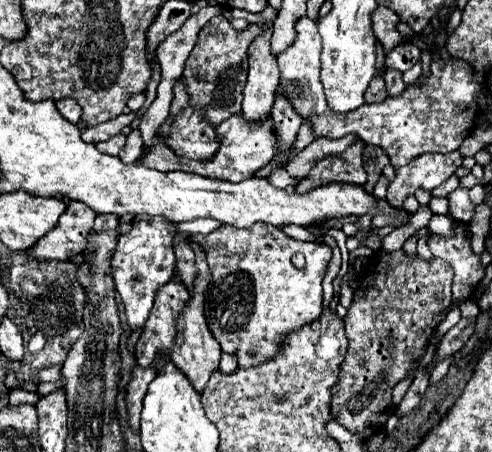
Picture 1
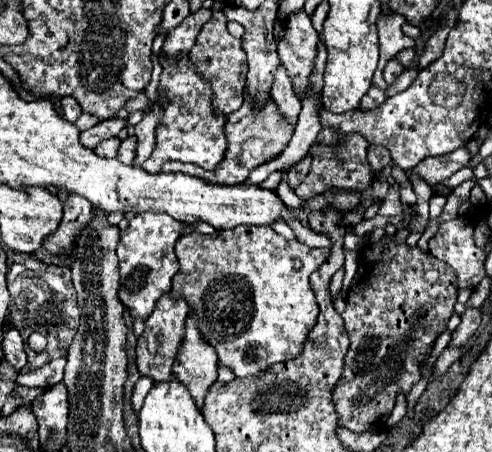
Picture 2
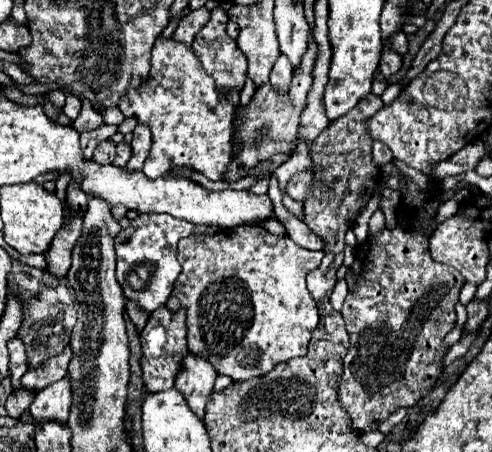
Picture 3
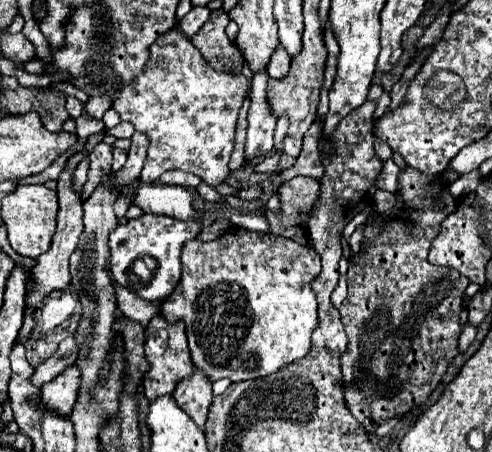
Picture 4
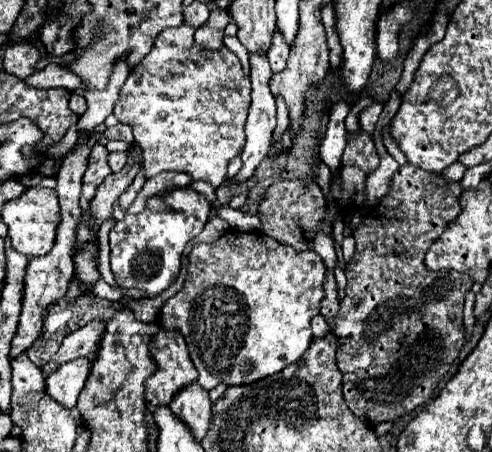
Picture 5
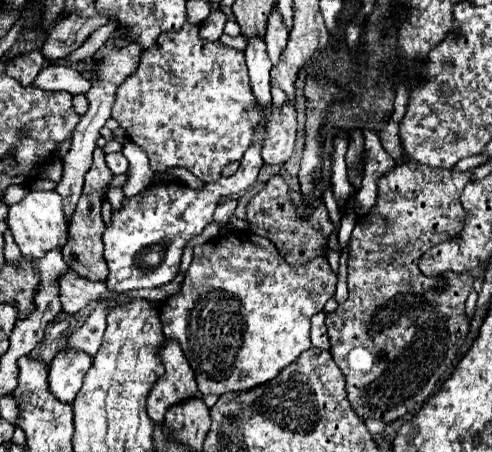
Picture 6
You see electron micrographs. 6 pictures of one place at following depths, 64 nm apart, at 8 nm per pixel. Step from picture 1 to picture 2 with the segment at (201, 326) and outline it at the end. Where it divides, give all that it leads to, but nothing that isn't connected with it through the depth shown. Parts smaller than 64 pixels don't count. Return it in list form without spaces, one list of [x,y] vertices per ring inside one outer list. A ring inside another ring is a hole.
[[[186,320],[186,336],[180,348],[180,354],[174,362],[174,376],[188,388],[196,406],[202,408],[208,388],[216,382],[218,376],[216,352],[210,344],[202,340],[202,334],[196,328],[196,320]]]

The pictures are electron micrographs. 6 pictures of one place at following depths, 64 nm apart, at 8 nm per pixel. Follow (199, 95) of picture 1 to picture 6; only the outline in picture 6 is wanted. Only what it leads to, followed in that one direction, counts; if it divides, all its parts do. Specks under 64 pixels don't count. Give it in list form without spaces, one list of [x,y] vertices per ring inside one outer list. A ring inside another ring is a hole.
[[[214,10],[208,20],[204,20],[204,24],[200,26],[200,36],[206,40],[218,40],[224,32],[224,24],[226,24],[226,16],[220,10]]]

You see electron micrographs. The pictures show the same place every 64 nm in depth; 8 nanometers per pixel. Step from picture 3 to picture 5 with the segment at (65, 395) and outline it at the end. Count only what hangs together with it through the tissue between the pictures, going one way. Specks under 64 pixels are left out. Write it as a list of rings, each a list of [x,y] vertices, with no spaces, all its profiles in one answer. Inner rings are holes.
[[[76,358],[64,362],[60,368],[46,378],[46,394],[52,396],[64,408],[74,408],[80,390],[90,372],[90,362],[86,358]]]

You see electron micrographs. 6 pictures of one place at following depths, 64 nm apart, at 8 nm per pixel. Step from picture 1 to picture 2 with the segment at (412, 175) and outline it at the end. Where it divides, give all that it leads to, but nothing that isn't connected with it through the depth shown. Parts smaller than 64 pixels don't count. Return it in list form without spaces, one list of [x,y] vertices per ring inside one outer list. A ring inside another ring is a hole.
[[[458,148],[456,152],[450,152],[448,156],[436,156],[436,158],[428,158],[428,160],[422,160],[414,170],[410,172],[416,172],[420,174],[430,186],[436,186],[440,184],[442,180],[450,178],[454,172],[458,172],[460,168],[466,168],[470,166],[470,160],[472,160],[472,154],[466,150],[466,148]],[[398,184],[390,186],[386,200],[378,208],[378,214],[382,216],[396,216],[396,214],[400,214],[400,186]]]

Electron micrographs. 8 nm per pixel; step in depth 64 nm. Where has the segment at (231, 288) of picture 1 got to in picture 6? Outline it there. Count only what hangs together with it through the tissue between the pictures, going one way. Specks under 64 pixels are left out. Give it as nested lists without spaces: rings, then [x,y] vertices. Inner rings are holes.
[[[232,232],[194,246],[192,264],[186,270],[182,290],[162,302],[160,320],[166,340],[180,344],[202,394],[222,396],[226,392],[248,392],[270,382],[282,368],[292,364],[310,344],[310,318],[336,294],[336,274],[326,258],[292,268],[266,238]]]

